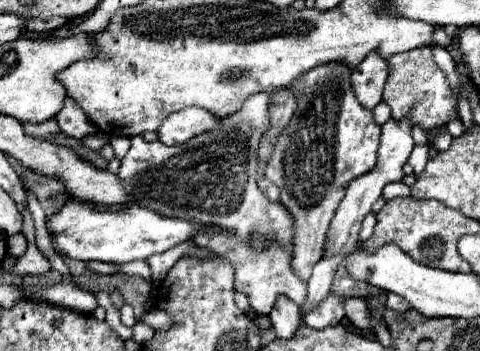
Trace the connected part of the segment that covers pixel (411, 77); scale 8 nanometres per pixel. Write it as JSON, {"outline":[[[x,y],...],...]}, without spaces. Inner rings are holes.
{"outline":[[[422,46],[404,54],[394,54],[388,60],[388,80],[382,100],[392,108],[392,120],[408,120],[410,126],[420,126],[424,132],[446,126],[458,116],[456,94],[448,84],[446,74],[436,66],[430,46]]]}

